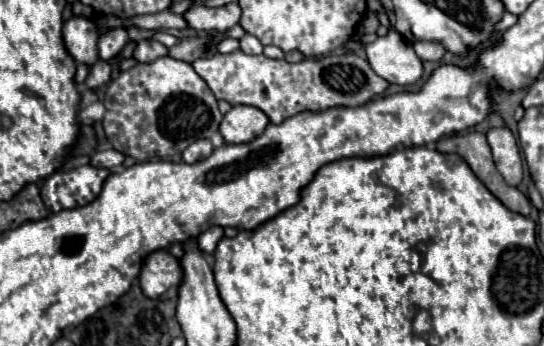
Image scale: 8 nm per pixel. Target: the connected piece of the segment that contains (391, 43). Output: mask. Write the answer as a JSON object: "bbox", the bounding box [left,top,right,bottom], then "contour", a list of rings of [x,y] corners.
{"bbox":[365,20,423,86],"contour":[[[393,20],[389,32],[367,44],[365,52],[373,72],[391,84],[407,86],[417,82],[423,74],[423,66],[413,50],[413,44],[403,40]]]}

